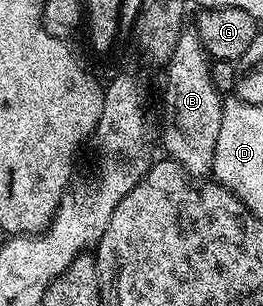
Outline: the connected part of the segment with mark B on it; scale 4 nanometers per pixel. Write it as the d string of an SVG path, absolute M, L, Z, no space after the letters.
M196 29L182 30L175 44L175 52L169 57L164 70L165 127L159 130L160 145L161 142L165 145L164 153L178 162L190 179L204 179L213 169L223 94L215 84L210 54L205 50Z

